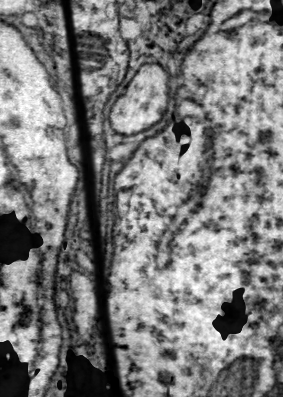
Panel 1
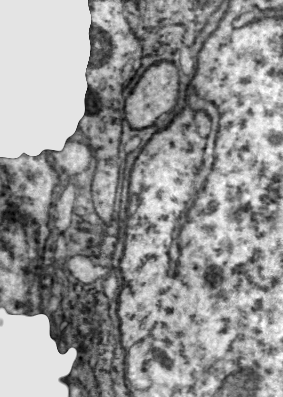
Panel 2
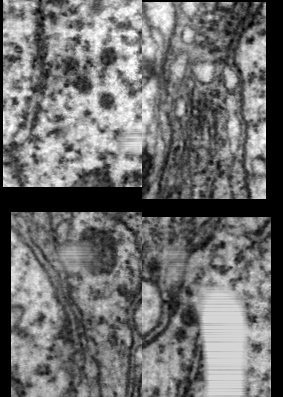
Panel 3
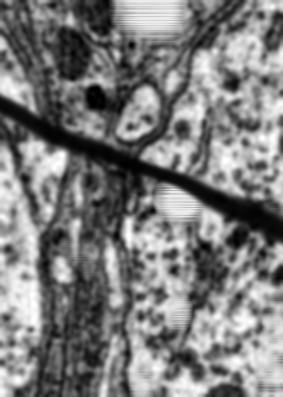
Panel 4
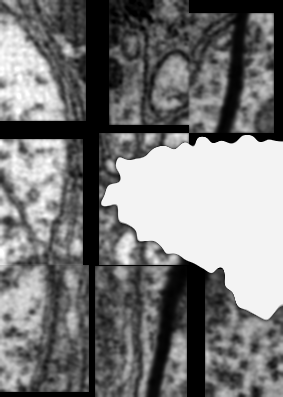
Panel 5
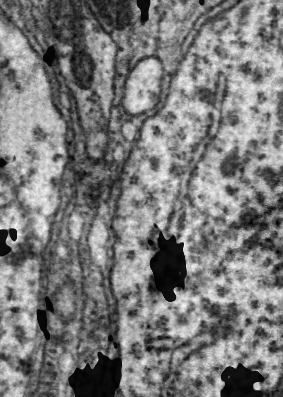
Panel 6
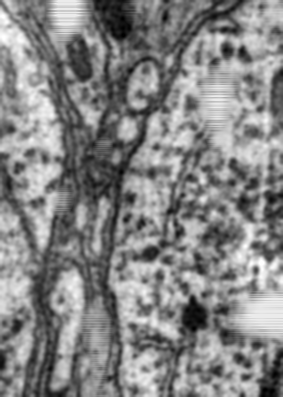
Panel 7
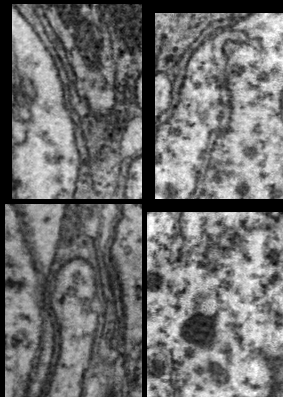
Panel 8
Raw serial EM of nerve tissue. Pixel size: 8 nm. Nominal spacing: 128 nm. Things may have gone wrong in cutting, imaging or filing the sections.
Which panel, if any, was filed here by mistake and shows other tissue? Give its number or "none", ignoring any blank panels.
none

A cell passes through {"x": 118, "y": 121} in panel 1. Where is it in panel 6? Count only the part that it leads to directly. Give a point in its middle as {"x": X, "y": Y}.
{"x": 142, "y": 93}

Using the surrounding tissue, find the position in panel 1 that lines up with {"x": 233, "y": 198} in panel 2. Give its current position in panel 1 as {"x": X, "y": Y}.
{"x": 219, "y": 201}

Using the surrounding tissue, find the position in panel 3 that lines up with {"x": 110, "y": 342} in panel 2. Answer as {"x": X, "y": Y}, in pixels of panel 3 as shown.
{"x": 234, "y": 145}

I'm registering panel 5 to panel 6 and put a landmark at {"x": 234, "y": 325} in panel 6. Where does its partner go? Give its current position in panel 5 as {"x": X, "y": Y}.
{"x": 235, "y": 325}

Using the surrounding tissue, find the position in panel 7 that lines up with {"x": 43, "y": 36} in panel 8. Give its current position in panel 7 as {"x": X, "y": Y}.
{"x": 32, "y": 32}

